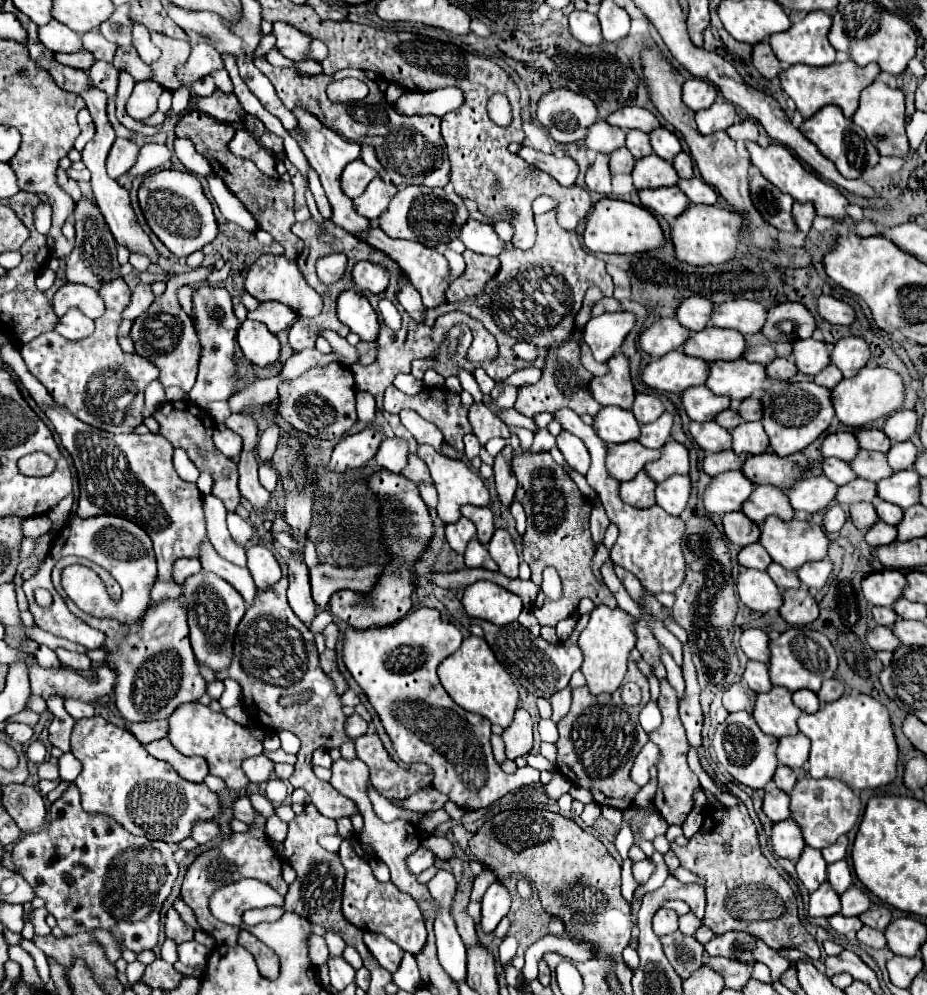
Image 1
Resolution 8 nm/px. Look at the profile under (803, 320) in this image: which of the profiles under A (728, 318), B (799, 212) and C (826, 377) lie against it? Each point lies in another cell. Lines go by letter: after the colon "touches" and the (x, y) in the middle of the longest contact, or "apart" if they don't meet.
A: touches (765, 321)
B: apart
C: apart

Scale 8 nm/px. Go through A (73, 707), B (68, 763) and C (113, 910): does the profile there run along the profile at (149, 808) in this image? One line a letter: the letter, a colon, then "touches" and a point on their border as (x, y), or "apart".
A: touches (85, 717)
B: touches (79, 762)
C: touches (117, 821)

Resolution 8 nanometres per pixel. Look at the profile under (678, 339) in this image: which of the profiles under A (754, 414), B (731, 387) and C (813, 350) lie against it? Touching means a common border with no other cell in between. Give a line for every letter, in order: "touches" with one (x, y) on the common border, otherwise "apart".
A: apart
B: apart
C: apart

